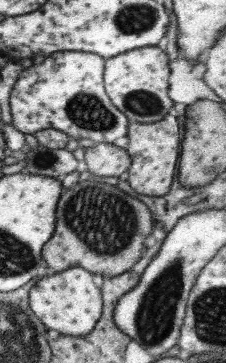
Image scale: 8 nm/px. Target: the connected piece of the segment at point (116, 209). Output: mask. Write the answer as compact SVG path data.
M93 178L76 182L60 194L56 229L42 247L42 259L52 271L80 265L94 275L114 277L128 271L143 255L142 241L151 233L153 222L151 211L122 190Z

